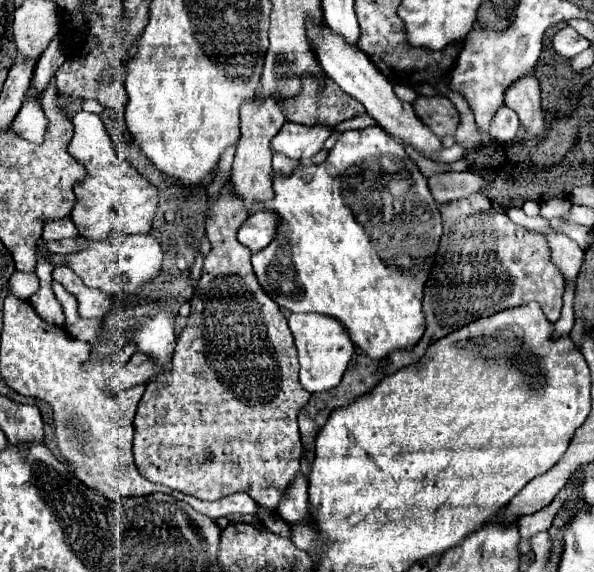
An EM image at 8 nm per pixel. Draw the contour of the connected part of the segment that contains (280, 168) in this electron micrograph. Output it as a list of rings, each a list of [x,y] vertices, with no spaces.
[[[274,154],[274,160],[272,160],[272,166],[274,166],[274,174],[278,172],[278,174],[290,174],[296,166],[300,166],[302,162],[300,160],[290,160],[290,158],[286,158],[286,156],[282,156],[282,154]]]

